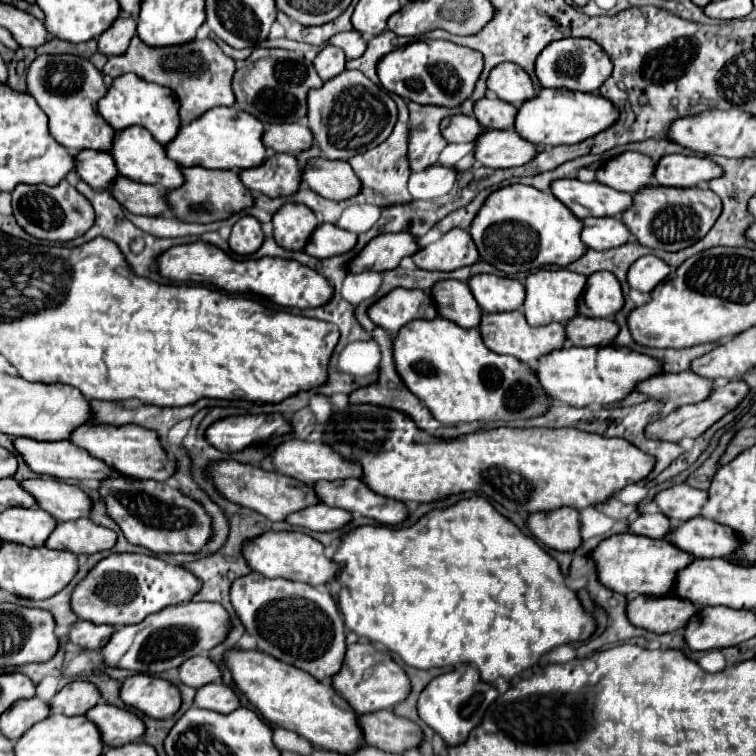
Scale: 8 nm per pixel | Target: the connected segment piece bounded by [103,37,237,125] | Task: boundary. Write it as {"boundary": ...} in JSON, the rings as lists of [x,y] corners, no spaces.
{"boundary":[[[133,37],[125,55],[109,57],[109,61],[103,67],[103,75],[109,75],[115,79],[125,73],[135,73],[143,81],[171,87],[177,93],[177,97],[181,99],[185,125],[189,125],[191,121],[201,117],[211,107],[235,105],[231,79],[233,79],[237,65],[231,57],[227,57],[219,49],[219,45],[213,39],[203,39],[203,41],[195,39],[195,43],[187,43],[187,47],[177,47],[173,53],[169,53],[169,49],[167,51],[147,51],[147,47],[143,47],[143,43],[139,43],[139,39]]]}

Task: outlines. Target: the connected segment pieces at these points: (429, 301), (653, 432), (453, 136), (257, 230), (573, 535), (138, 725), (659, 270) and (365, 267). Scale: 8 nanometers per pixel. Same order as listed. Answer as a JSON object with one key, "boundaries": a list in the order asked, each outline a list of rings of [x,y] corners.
{"boundaries":[[[[395,289],[369,307],[369,317],[391,335],[415,319],[435,319],[437,307],[429,293],[419,289]]],[[[729,381],[725,387],[715,387],[715,391],[707,397],[707,401],[697,403],[697,405],[687,405],[687,407],[679,407],[675,413],[669,413],[657,421],[653,421],[647,427],[647,435],[651,435],[653,439],[675,439],[681,441],[685,437],[699,437],[703,435],[713,423],[717,423],[721,417],[725,417],[727,413],[735,411],[739,407],[739,403],[747,397],[749,393],[749,385],[745,381]]],[[[453,115],[443,119],[441,133],[449,143],[473,143],[479,135],[485,133],[485,127],[475,117]]],[[[245,215],[233,225],[229,237],[229,247],[233,253],[251,255],[261,247],[261,243],[263,243],[263,231],[261,223],[255,217]]],[[[563,507],[547,515],[531,515],[527,521],[531,533],[549,549],[573,553],[581,545],[579,511]]],[[[97,703],[95,709],[87,711],[87,717],[103,731],[107,747],[119,747],[139,741],[145,735],[145,723],[141,717],[127,709],[119,709],[109,703]]],[[[645,255],[631,265],[627,277],[629,277],[631,289],[651,293],[663,279],[667,279],[669,273],[671,273],[671,267],[663,259],[655,255]]],[[[383,233],[371,239],[371,243],[351,261],[349,271],[389,271],[395,269],[403,257],[415,255],[421,247],[411,233]]]]}

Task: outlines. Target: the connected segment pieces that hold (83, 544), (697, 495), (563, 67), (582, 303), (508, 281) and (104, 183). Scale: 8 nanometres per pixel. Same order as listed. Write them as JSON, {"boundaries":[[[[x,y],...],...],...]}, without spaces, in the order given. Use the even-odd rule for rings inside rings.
{"boundaries":[[[[77,519],[67,523],[57,523],[55,531],[49,535],[45,547],[67,549],[75,555],[91,555],[107,551],[117,543],[115,531],[95,525],[91,519]]],[[[675,485],[671,489],[665,489],[655,495],[655,503],[661,507],[661,511],[673,521],[683,523],[693,517],[697,517],[707,503],[709,495],[707,491],[689,487],[689,485]]],[[[561,39],[543,49],[539,55],[539,61],[535,63],[537,77],[543,87],[553,87],[553,89],[571,89],[571,91],[583,91],[583,93],[593,93],[599,91],[599,87],[609,79],[611,75],[611,59],[607,53],[591,39]]],[[[595,273],[587,279],[583,299],[579,299],[579,313],[587,317],[613,317],[625,305],[621,283],[611,273]]],[[[477,275],[477,279],[469,279],[469,287],[479,307],[487,313],[515,311],[525,301],[525,285],[519,279]]],[[[81,151],[75,161],[75,171],[89,187],[103,191],[107,191],[115,177],[119,177],[113,157],[103,151]]]]}

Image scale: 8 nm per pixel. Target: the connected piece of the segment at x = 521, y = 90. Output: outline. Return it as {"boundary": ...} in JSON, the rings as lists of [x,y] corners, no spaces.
{"boundary":[[[501,63],[499,67],[495,67],[495,71],[491,71],[489,75],[487,87],[499,99],[517,107],[537,95],[531,77],[519,65],[513,63]]]}

